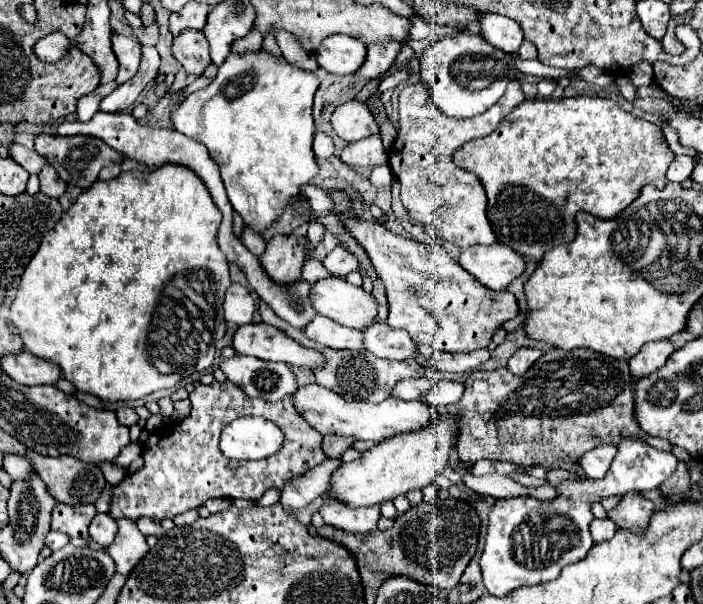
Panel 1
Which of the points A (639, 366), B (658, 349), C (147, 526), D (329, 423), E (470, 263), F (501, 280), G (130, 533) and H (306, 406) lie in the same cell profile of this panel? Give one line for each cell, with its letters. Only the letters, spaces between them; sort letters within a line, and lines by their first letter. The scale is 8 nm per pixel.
A B
C
D H
E F
G

